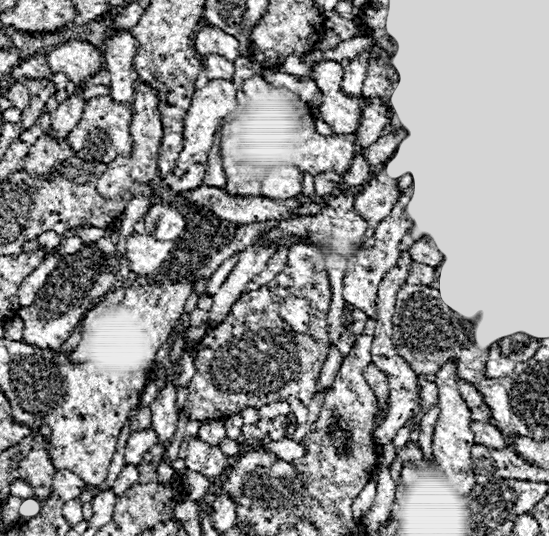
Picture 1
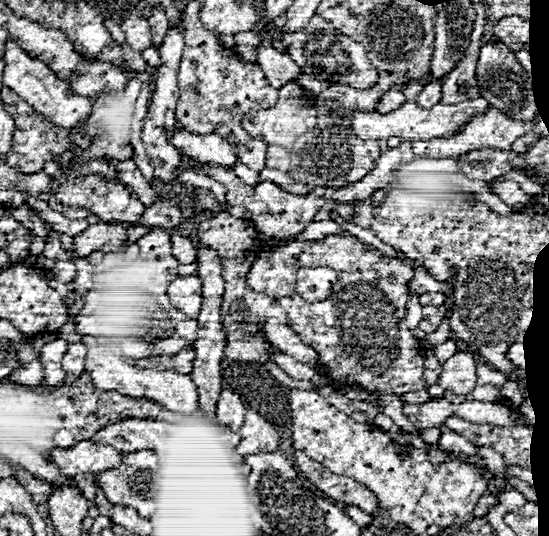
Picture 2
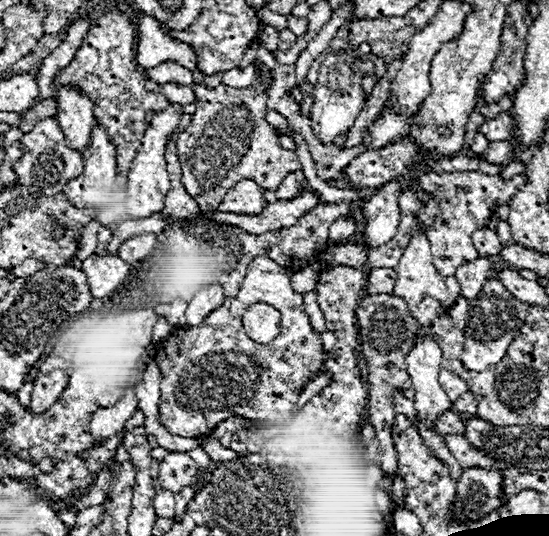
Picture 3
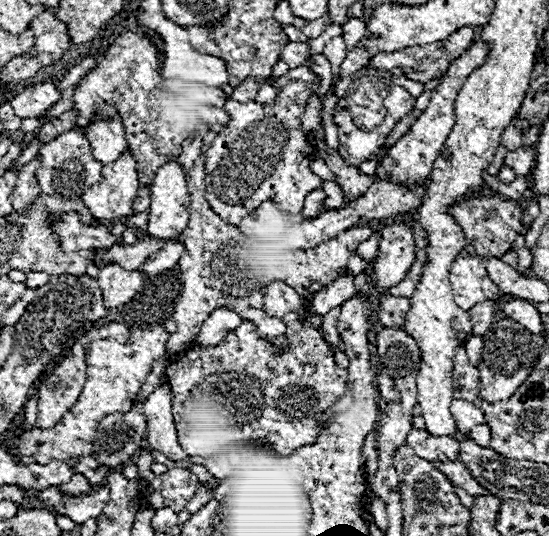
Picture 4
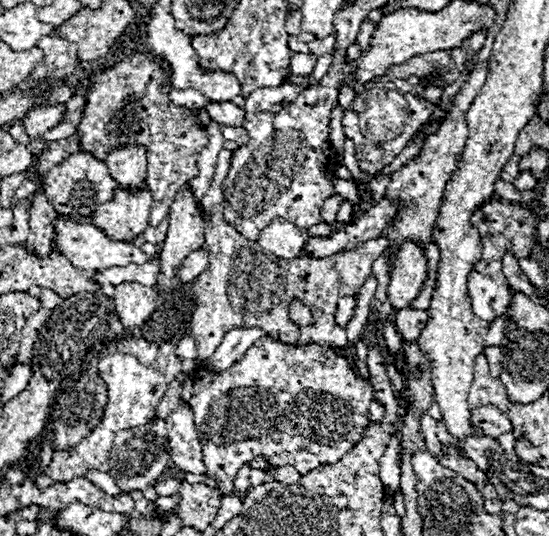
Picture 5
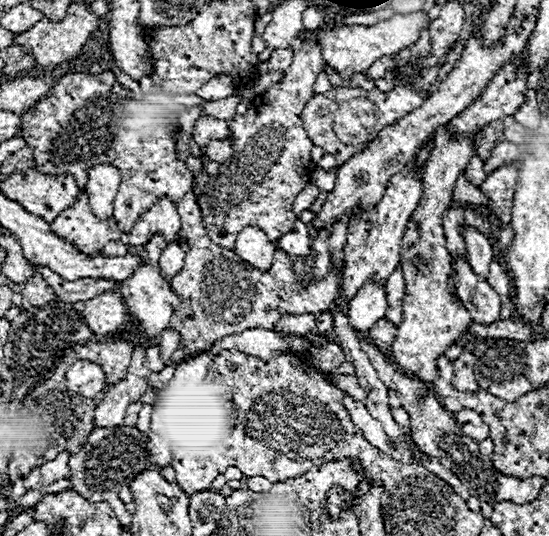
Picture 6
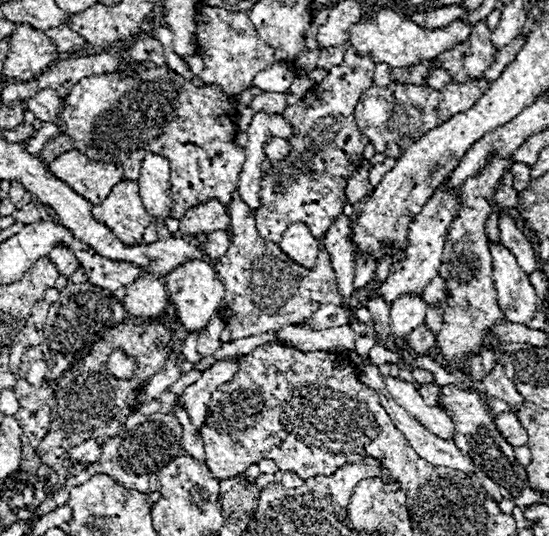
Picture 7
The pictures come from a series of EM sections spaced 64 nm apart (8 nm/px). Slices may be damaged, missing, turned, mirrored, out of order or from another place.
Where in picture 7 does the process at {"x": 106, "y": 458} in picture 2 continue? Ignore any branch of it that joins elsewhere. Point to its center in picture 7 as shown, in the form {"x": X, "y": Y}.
{"x": 155, "y": 175}

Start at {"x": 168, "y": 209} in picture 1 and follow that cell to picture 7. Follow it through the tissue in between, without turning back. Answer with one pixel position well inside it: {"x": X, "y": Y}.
{"x": 218, "y": 244}

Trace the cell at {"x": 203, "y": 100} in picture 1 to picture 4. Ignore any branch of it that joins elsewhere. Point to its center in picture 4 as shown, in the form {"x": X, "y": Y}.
{"x": 169, "y": 217}

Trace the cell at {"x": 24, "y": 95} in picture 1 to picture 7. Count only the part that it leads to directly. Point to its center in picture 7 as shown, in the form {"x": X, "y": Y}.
{"x": 9, "y": 117}

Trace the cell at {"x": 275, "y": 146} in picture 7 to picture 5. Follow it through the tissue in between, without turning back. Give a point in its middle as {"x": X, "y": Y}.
{"x": 235, "y": 134}

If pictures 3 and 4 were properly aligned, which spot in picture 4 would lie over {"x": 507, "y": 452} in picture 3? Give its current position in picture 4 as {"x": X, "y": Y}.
{"x": 514, "y": 486}

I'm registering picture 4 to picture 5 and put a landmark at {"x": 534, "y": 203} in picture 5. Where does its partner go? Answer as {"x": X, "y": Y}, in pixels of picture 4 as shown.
{"x": 517, "y": 196}

